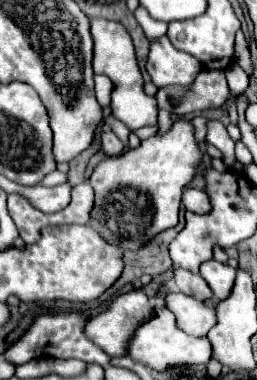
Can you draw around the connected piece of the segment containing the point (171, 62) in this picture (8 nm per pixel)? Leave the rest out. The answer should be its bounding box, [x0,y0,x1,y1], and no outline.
[146,35,202,87]

